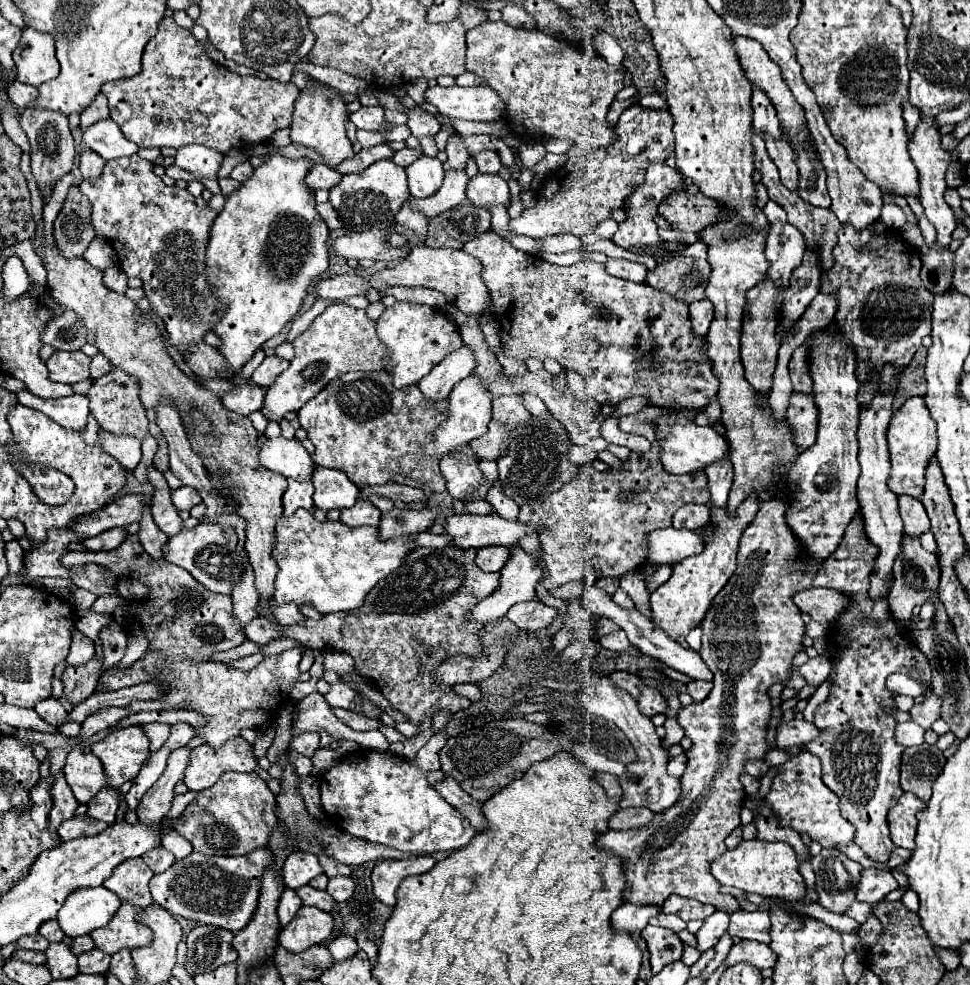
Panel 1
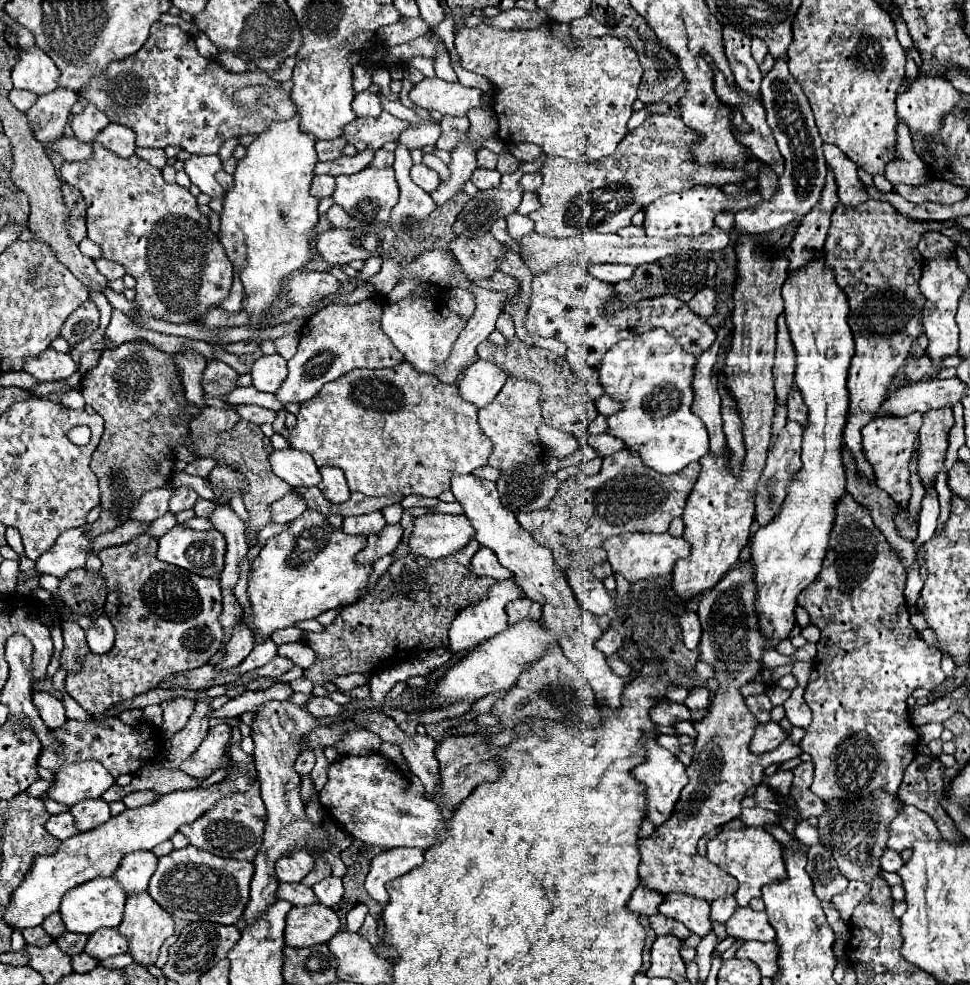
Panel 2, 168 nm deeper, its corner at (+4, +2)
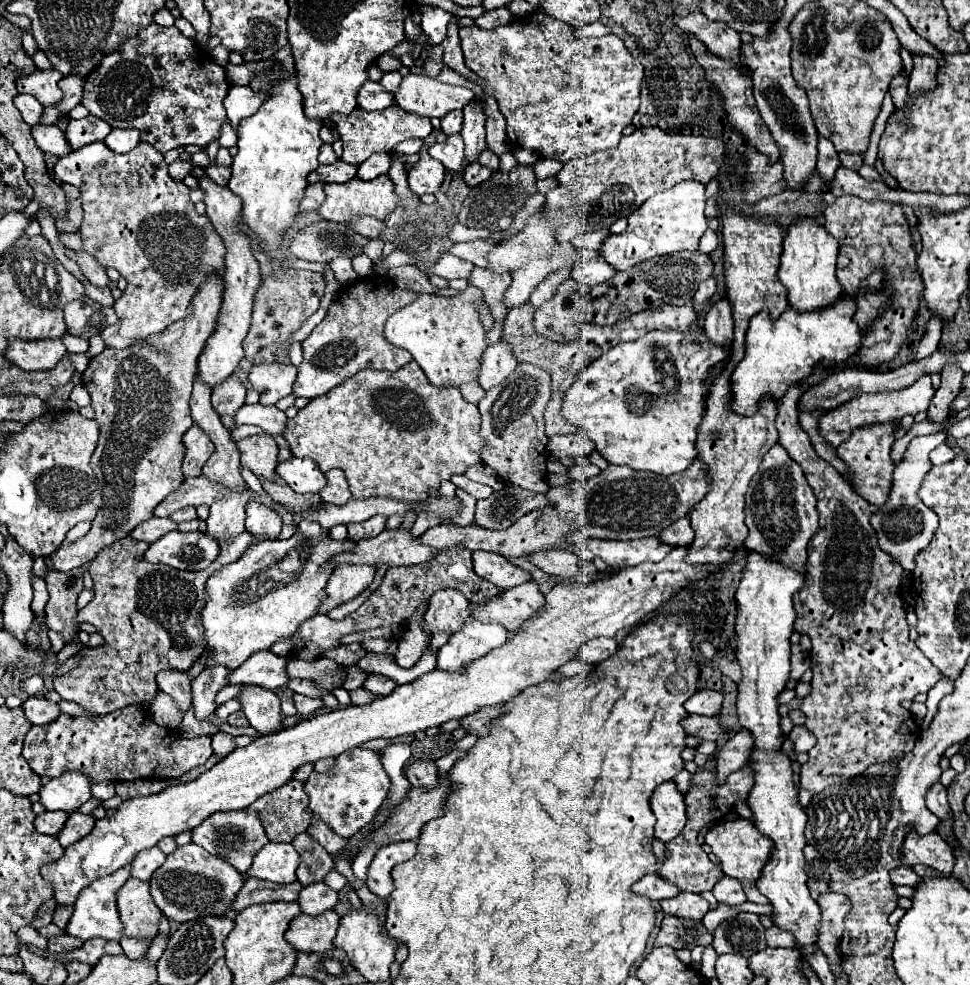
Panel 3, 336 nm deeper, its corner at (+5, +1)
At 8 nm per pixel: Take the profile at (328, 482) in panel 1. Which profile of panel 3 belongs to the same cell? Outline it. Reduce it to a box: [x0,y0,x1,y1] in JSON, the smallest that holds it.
[320,470,352,506]

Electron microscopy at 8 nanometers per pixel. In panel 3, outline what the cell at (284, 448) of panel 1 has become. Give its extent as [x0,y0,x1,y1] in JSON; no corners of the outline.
[276,458,326,494]

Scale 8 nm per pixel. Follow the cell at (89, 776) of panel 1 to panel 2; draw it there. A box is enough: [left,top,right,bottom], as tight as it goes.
[47,761,113,807]

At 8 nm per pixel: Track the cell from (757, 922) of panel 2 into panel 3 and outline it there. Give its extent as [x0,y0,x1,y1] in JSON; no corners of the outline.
[766,928,794,948]

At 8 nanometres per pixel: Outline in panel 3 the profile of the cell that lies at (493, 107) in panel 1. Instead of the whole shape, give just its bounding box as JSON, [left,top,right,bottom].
[394,74,474,118]

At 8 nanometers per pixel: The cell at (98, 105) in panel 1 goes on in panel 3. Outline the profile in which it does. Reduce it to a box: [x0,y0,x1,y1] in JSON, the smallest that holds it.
[66,116,110,150]

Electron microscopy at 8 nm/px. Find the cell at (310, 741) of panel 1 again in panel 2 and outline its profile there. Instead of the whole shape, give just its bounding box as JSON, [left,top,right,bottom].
[293,751,315,775]

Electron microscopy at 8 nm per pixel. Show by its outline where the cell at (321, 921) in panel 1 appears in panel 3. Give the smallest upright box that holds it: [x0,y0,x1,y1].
[284,910,340,952]

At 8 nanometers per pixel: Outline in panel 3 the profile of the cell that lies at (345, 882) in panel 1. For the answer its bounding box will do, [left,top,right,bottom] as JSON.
[298,882,338,916]

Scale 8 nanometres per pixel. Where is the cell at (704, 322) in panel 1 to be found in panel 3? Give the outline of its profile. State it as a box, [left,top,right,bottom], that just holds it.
[692,278,716,306]

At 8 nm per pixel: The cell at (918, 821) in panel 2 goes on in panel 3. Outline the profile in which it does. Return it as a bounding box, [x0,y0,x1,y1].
[902,824,954,874]

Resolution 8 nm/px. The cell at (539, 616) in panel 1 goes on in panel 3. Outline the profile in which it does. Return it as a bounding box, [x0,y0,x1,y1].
[472,582,544,630]

